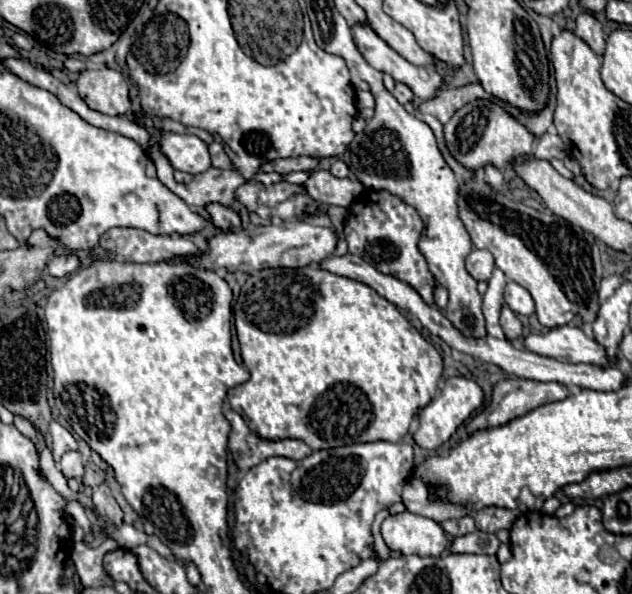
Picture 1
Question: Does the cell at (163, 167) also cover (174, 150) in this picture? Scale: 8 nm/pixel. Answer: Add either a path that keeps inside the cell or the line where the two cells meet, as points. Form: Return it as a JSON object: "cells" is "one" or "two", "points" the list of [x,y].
{"cells":"two","points":[[158,145],[160,151],[164,154],[164,157],[168,158],[170,165],[175,170]]}

